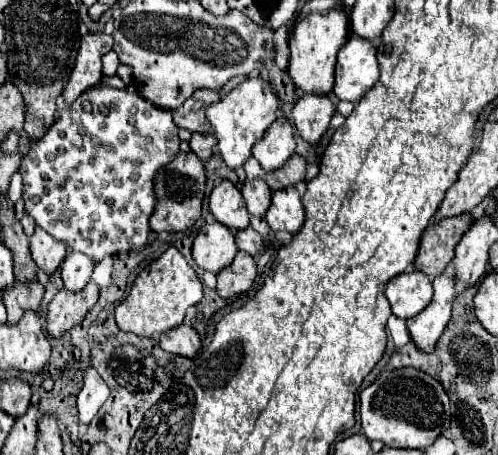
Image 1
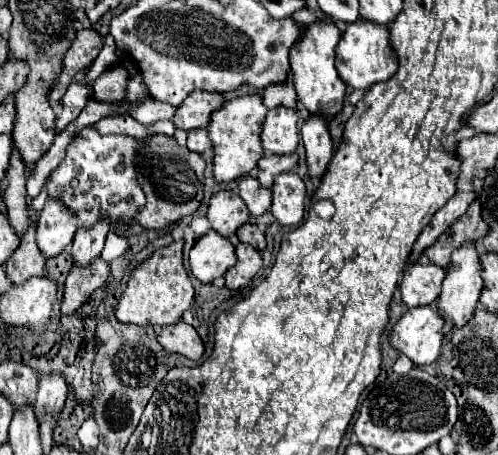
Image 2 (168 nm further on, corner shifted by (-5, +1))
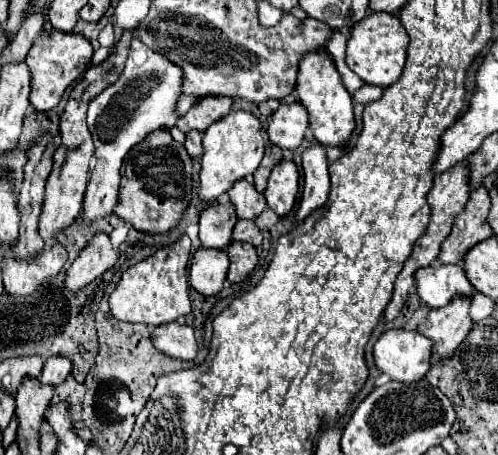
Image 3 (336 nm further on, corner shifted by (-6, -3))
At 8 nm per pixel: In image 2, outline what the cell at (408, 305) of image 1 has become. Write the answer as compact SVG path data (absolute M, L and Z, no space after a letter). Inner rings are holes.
M418 262L418 264L408 266L404 270L404 278L400 284L402 302L408 308L434 304L440 296L444 276L446 276L446 270L432 262L428 262L428 264Z

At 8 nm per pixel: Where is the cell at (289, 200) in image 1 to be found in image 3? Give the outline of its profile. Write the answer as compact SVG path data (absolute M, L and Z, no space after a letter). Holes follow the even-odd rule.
M283 160L281 164L277 164L269 176L269 184L265 194L265 200L269 204L269 208L277 214L277 216L287 216L297 200L297 192L299 192L299 170L291 160Z

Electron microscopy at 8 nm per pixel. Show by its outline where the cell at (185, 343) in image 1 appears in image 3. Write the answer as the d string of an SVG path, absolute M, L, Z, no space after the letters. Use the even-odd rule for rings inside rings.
M179 322L161 324L151 332L151 340L167 356L179 360L195 360L197 358L197 342L193 328L181 326Z

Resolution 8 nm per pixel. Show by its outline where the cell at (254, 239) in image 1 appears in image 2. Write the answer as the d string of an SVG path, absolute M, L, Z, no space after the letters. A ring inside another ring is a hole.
M246 222L244 226L240 226L240 228L236 230L236 236L238 236L240 242L252 244L252 246L258 248L258 250L264 250L264 248L266 248L266 238L264 238L264 234L262 234L260 228L258 228L256 224L252 224L252 222Z

